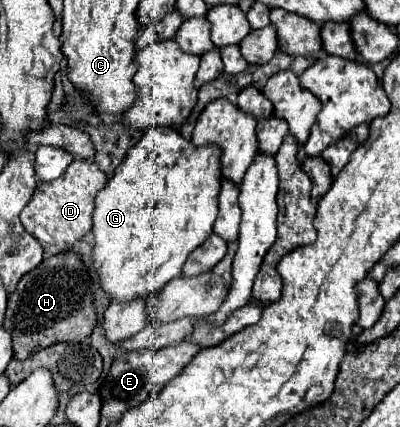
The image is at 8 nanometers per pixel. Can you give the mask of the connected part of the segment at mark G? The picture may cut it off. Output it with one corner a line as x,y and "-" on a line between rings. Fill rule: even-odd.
169,126
146,130
95,200
93,264
107,296
111,300
129,302
137,296
161,292
169,280
181,276
181,268
185,276
197,276
211,270
227,252
227,242
219,234
211,234
211,226
217,218
219,192
221,154
217,154
217,146
193,146
193,140
183,138
179,130

